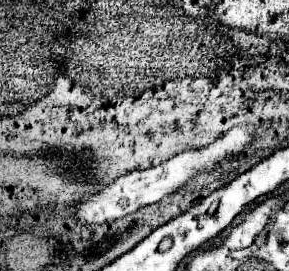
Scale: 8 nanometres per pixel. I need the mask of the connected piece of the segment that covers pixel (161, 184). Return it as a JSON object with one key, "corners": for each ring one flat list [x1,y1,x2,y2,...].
{"corners":[[235,126,233,130,229,130,223,138,215,140,213,144,201,148,201,150,187,150,187,152,181,152,177,154,175,158,159,164,159,166,153,166,153,168,147,168,147,170,133,170,133,172,127,172,119,178,115,178,109,186,105,186,103,190,99,190,97,194,81,200,75,204,75,210,73,210,73,218,81,224,103,224,103,222,109,222,109,220,117,220,117,218,123,218,127,214,133,214,137,212,141,206,147,206,147,204,153,204,153,202,159,202,163,196,175,192,177,188,181,188,187,180,191,180,197,172,203,172,203,170,209,170,213,168,219,160,225,160,225,158,233,158,235,152,241,152,251,140,253,140,253,126]]}

